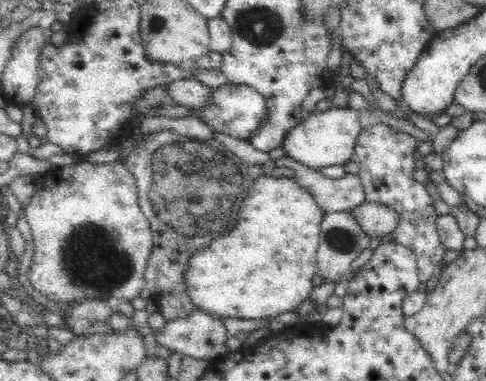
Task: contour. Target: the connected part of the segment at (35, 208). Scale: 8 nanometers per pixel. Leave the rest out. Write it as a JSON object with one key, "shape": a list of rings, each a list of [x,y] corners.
{"shape":[[[118,161],[106,164],[73,162],[71,165],[50,169],[46,176],[36,177],[35,190],[28,204],[22,209],[22,213],[31,228],[34,242],[33,259],[27,273],[30,284],[36,290],[39,290],[41,294],[44,294],[46,298],[58,303],[60,306],[71,305],[87,298],[106,301],[108,298],[126,298],[126,300],[132,300],[138,297],[140,291],[145,288],[144,271],[146,270],[147,260],[153,247],[152,231],[148,219],[141,211],[138,195],[136,179],[132,176],[131,172],[128,172],[125,163],[119,163]]]}

